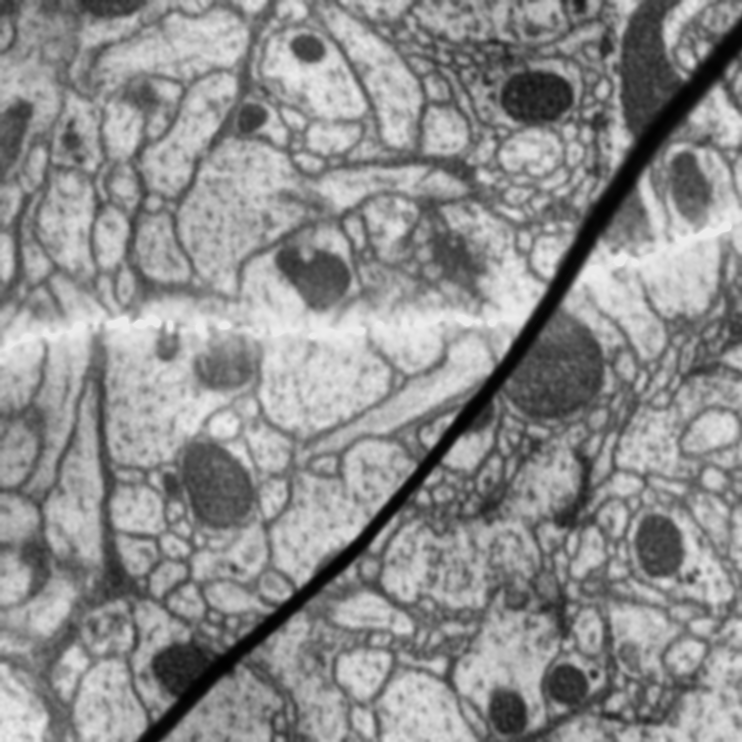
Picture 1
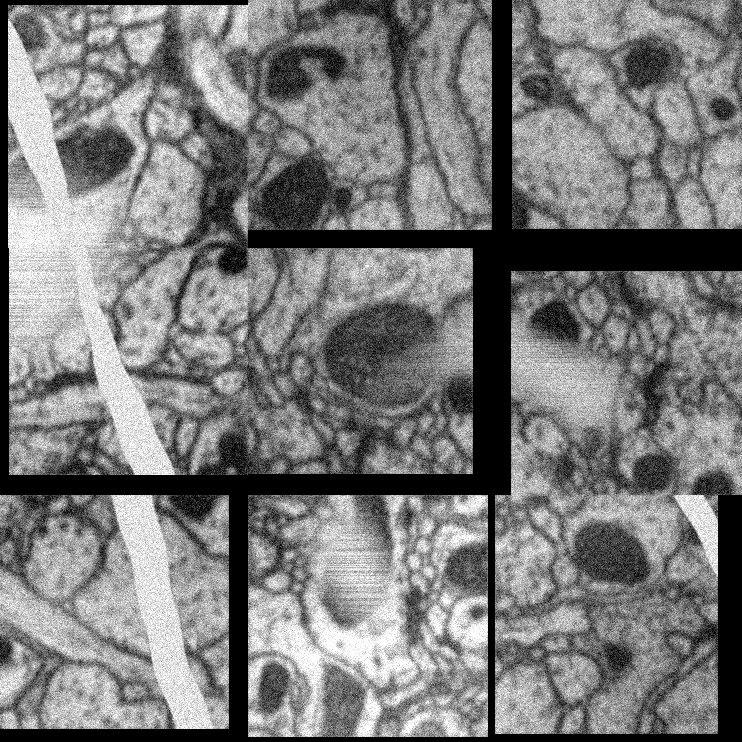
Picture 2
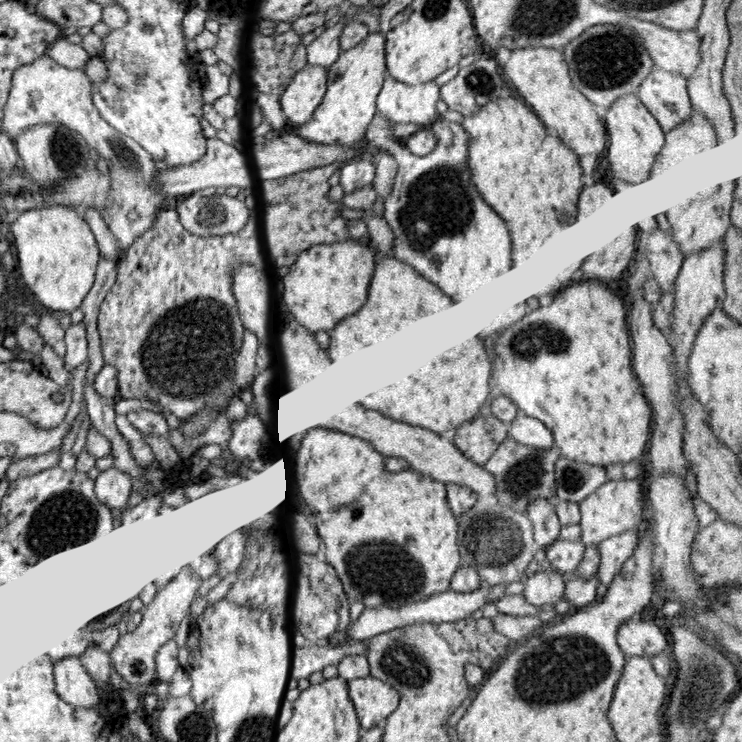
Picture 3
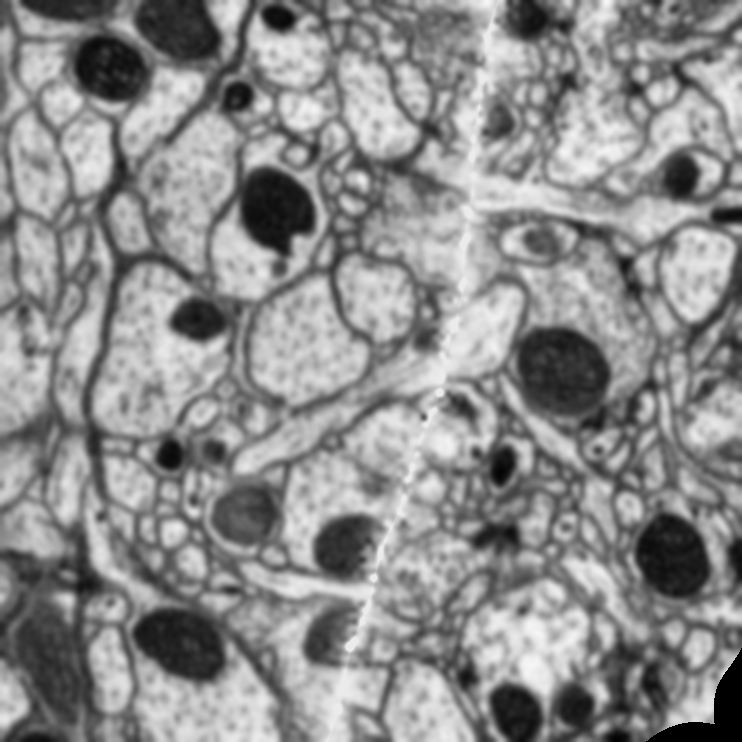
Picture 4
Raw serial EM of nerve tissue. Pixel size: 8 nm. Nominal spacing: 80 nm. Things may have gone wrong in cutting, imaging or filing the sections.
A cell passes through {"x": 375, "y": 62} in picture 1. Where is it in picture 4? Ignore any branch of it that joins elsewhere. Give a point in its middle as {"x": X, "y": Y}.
{"x": 379, "y": 130}

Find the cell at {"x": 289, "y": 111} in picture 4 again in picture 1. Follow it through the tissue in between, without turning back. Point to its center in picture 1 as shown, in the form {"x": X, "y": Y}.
{"x": 322, "y": 139}

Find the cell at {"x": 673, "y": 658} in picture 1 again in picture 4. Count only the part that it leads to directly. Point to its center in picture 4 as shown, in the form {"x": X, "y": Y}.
{"x": 698, "y": 647}

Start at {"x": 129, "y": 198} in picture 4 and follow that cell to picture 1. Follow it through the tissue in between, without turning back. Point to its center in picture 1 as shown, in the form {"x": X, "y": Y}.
{"x": 155, "y": 251}

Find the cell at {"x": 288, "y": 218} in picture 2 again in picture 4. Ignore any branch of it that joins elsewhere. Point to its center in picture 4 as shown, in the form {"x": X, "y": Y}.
{"x": 212, "y": 448}

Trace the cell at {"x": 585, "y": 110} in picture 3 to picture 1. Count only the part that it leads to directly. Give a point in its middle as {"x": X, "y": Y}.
{"x": 166, "y": 168}

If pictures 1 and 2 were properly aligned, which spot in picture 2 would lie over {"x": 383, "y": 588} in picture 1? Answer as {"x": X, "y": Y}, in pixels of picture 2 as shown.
{"x": 550, "y": 592}

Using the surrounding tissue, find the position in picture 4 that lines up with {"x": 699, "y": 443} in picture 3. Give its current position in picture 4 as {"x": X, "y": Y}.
{"x": 45, "y": 421}

